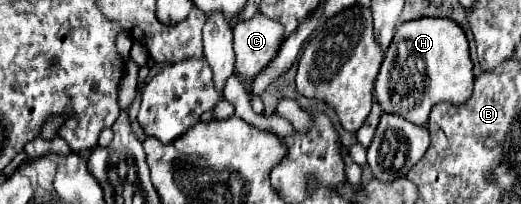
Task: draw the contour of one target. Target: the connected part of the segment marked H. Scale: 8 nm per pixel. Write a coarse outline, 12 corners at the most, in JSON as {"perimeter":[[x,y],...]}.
{"perimeter":[[422,17],[396,29],[374,95],[426,125],[462,105],[474,73],[464,31]]}

